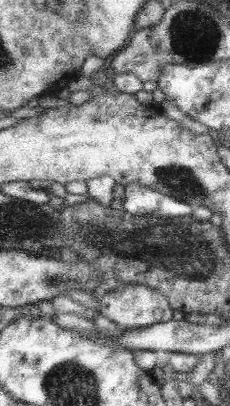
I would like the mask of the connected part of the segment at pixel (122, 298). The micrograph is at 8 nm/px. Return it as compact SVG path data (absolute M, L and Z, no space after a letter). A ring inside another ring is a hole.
M138 284L126 287L126 289L118 289L108 292L106 296L98 300L99 313L115 323L120 330L132 331L135 329L147 328L159 323L166 323L172 320L174 310L168 304L166 296L157 288L150 286L140 286Z

